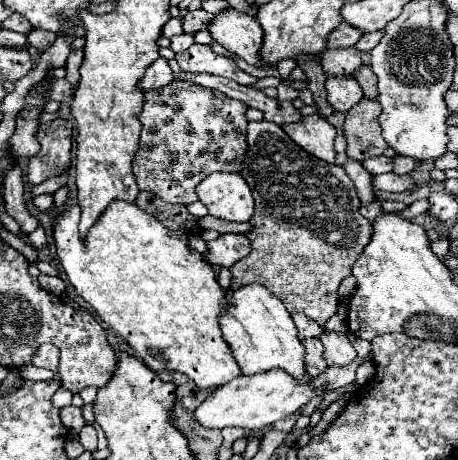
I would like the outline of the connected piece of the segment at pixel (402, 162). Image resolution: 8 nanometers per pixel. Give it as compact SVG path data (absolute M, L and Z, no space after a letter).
M395 155L393 159L393 173L397 175L407 175L415 169L415 161L411 157L403 157L403 155Z

